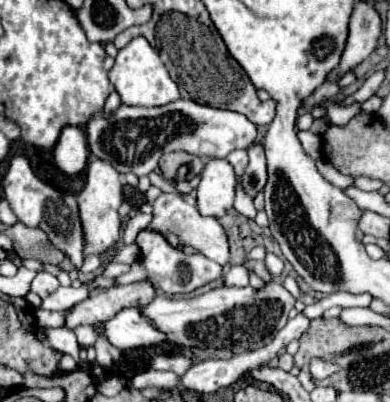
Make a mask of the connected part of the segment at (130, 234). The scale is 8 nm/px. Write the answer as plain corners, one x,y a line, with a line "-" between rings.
135,214
133,218
129,218
125,230
123,230
123,242
125,244
133,244
137,234
151,222
151,214

